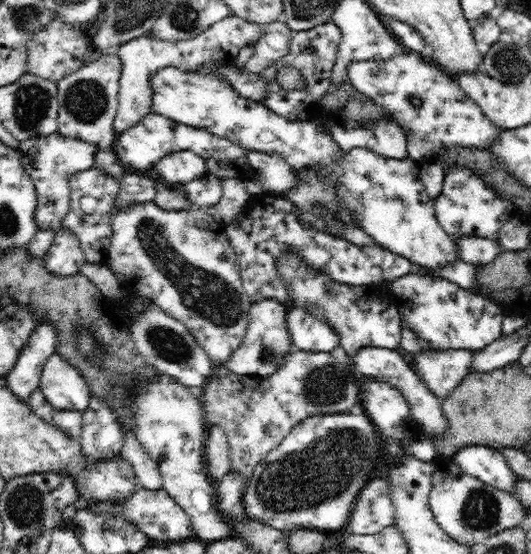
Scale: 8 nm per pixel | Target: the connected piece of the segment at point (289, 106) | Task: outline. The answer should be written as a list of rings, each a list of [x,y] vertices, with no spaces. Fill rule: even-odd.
[[[333,22],[320,24],[309,30],[296,31],[291,39],[289,52],[275,60],[269,69],[265,68],[259,73],[267,83],[267,97],[263,98],[262,104],[283,118],[291,119],[292,122],[295,122],[295,118],[311,117],[320,111],[323,96],[333,85],[330,78],[336,63],[340,38],[340,28]],[[283,67],[293,67],[301,71],[306,82],[303,89],[287,90],[276,81],[277,72]]]

